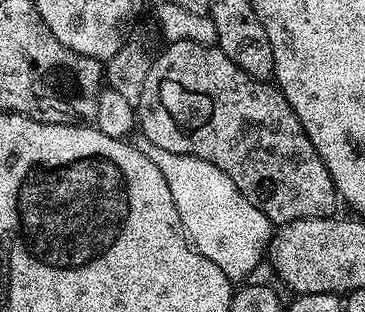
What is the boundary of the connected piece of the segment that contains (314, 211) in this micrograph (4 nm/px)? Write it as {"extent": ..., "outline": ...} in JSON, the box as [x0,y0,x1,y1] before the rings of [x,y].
{"extent":[141,41,336,226],"outline":[[[173,41],[166,48],[158,54],[167,63],[165,69],[183,69],[185,79],[183,87],[167,83],[167,89],[185,93],[181,89],[189,87],[185,99],[167,99],[171,107],[175,105],[177,117],[195,117],[195,105],[207,105],[213,107],[215,119],[223,119],[223,125],[147,125],[141,130],[145,140],[165,147],[165,151],[213,163],[276,226],[297,219],[329,217],[336,212],[333,179],[278,84],[249,76],[215,45]]]}

